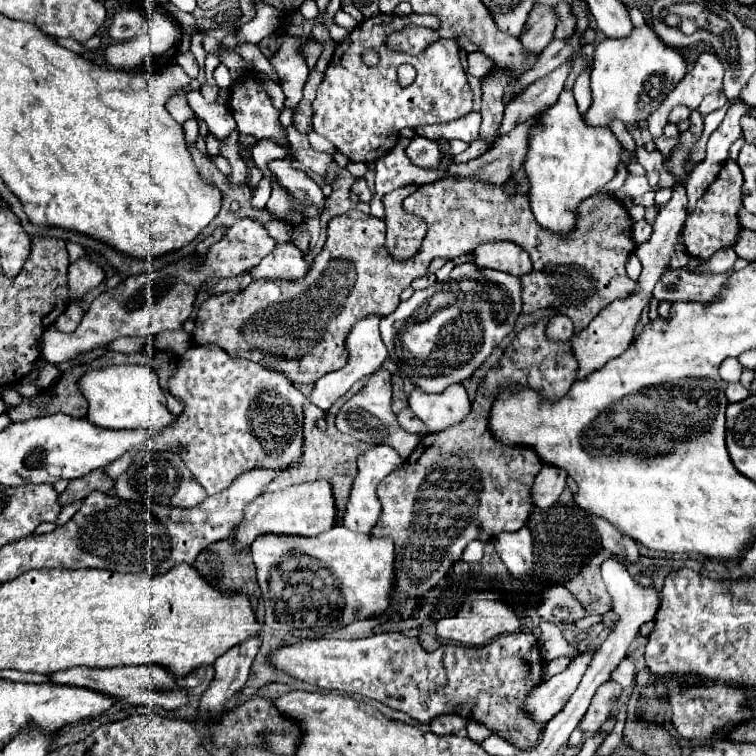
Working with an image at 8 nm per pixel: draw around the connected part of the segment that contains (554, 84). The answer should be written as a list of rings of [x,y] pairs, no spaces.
[[[564,64],[564,66],[556,68],[554,72],[550,72],[548,76],[530,84],[522,94],[508,100],[506,110],[504,110],[504,118],[498,128],[498,136],[508,134],[514,126],[526,122],[534,114],[552,106],[564,88],[568,72],[570,72],[570,64]]]

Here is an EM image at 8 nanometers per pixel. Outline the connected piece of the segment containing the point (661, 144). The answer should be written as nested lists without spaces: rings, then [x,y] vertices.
[[[654,138],[654,144],[664,154],[664,158],[668,158],[670,152],[674,150],[674,146],[678,144],[678,140],[676,138]]]

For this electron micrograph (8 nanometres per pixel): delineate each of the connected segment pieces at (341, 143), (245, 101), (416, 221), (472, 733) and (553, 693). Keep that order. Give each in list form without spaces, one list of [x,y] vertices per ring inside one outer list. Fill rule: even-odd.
[[[412,12],[410,16],[378,14],[360,22],[354,32],[336,46],[324,82],[318,86],[312,126],[352,162],[368,164],[384,158],[396,146],[398,134],[404,128],[450,122],[472,112],[472,90],[460,64],[456,40],[440,38],[418,56],[392,52],[386,46],[386,38],[390,34],[410,26],[438,30],[440,20],[432,14]],[[366,48],[376,48],[380,52],[380,62],[374,68],[362,62],[362,52]],[[406,62],[416,68],[416,80],[412,86],[402,88],[396,78],[396,68]]]
[[[248,74],[230,90],[232,96],[228,108],[234,112],[234,120],[242,134],[250,134],[258,140],[270,138],[282,148],[290,146],[288,134],[280,124],[280,112],[274,108],[258,78]]]
[[[402,186],[382,198],[386,208],[386,248],[394,260],[410,260],[426,236],[424,220],[402,208],[402,200],[414,190],[414,186]]]
[[[470,720],[470,722],[468,722],[466,732],[468,732],[470,740],[474,740],[474,742],[478,742],[478,744],[480,744],[488,734],[492,734],[492,732],[488,732],[488,728],[486,728],[486,726],[482,726],[482,724],[474,722],[474,720]]]
[[[590,648],[586,652],[580,652],[566,670],[552,676],[550,680],[542,682],[538,688],[532,690],[532,694],[526,700],[526,710],[534,714],[534,720],[548,722],[562,706],[568,702],[568,698],[578,688],[578,682],[582,680],[582,674],[590,666],[590,658],[596,654],[596,648]]]

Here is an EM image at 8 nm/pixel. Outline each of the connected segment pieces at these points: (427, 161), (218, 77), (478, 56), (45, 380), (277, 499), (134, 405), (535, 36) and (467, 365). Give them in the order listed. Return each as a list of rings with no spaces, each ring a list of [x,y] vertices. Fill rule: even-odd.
[[[414,136],[410,140],[410,146],[406,148],[406,156],[410,158],[412,164],[432,170],[438,168],[438,164],[442,162],[442,150],[440,144],[436,140],[430,138],[422,138],[422,136]]]
[[[220,63],[220,66],[214,70],[214,80],[220,88],[228,88],[232,85],[229,69],[223,63]]]
[[[470,52],[468,54],[468,72],[476,78],[482,78],[492,68],[492,60],[486,58],[482,52]]]
[[[44,366],[40,370],[40,378],[36,380],[36,384],[48,388],[48,386],[52,386],[56,382],[56,378],[58,378],[58,368],[56,366]]]
[[[314,480],[304,484],[294,484],[278,492],[266,492],[246,506],[244,520],[236,528],[236,550],[242,550],[252,544],[260,534],[300,534],[300,536],[318,536],[330,530],[338,522],[338,508],[328,480]]]
[[[122,364],[102,370],[88,370],[80,378],[80,390],[88,400],[88,420],[100,428],[110,430],[136,430],[146,428],[150,432],[162,432],[174,424],[176,416],[166,408],[166,398],[160,388],[158,376],[152,368],[142,364]]]
[[[536,4],[528,16],[526,22],[526,32],[522,34],[522,44],[528,52],[538,52],[544,50],[552,38],[554,38],[554,30],[556,30],[556,22],[558,22],[558,14],[554,6],[544,6],[544,4]]]
[[[474,264],[454,266],[452,272],[454,276],[450,274],[450,280],[458,282],[462,278],[482,278],[494,284],[494,288],[488,294],[476,292],[454,306],[446,300],[434,300],[436,290],[446,286],[436,282],[436,286],[418,290],[410,300],[400,302],[396,312],[384,316],[380,322],[380,334],[388,348],[388,356],[398,364],[398,368],[410,366],[410,382],[414,388],[420,388],[428,394],[440,394],[452,384],[462,384],[464,380],[472,378],[472,374],[492,356],[498,344],[514,330],[516,318],[522,312],[522,282],[518,276],[498,270],[476,272]],[[470,266],[474,272],[464,272]]]

